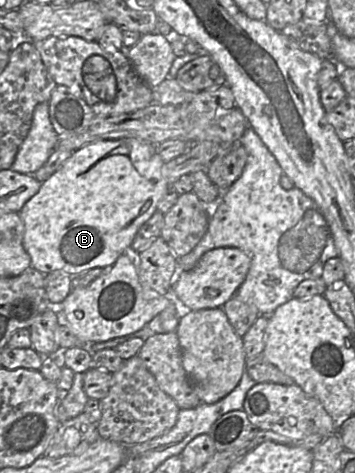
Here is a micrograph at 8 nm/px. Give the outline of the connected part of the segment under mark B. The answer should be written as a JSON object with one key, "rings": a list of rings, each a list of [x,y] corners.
{"rings":[[[136,138],[97,140],[74,151],[61,168],[55,171],[41,184],[41,188],[37,194],[25,203],[19,213],[25,227],[23,247],[30,256],[30,267],[43,274],[60,271],[70,276],[75,276],[90,269],[113,266],[119,256],[122,255],[128,247],[131,247],[139,228],[158,211],[158,203],[162,200],[169,185],[162,173],[163,166],[164,162],[156,150],[156,145]]]}

